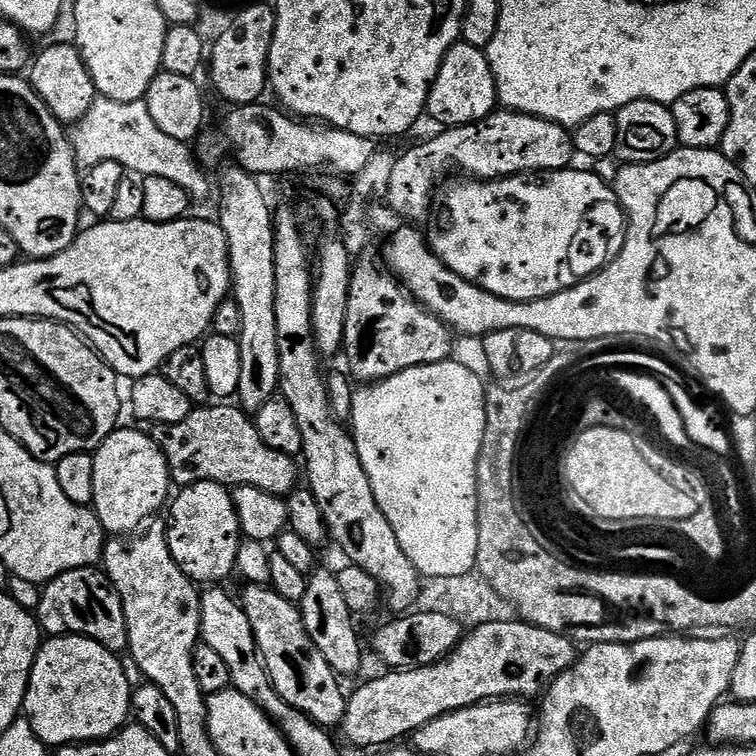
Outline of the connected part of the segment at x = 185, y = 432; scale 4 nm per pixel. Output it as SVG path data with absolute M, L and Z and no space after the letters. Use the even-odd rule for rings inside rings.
M212 402L207 406L193 407L192 413L186 418L182 418L182 422L177 424L158 424L151 429L150 435L156 441L156 445L162 450L162 454L168 463L168 474L171 483L176 486L187 486L189 484L197 484L198 482L214 482L215 484L222 484L229 489L237 488L238 486L258 486L258 490L266 490L266 494L274 494L275 496L287 497L289 492L295 492L298 487L296 481L296 468L298 472L298 464L293 457L282 454L278 450L270 450L270 446L266 446L266 442L262 442L262 438L258 434L253 417L249 415L245 409L239 406L233 406L228 402Z

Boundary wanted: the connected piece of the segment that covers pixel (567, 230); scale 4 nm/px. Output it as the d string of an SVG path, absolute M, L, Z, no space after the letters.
M579 167L563 168L561 172L525 172L518 176L505 176L502 180L474 180L461 179L461 184L456 184L444 196L444 208L437 207L436 221L432 229L427 229L426 240L432 253L442 261L454 274L466 278L466 282L476 284L482 290L490 290L490 294L498 294L503 300L537 300L546 298L555 292L561 292L567 288L573 288L581 280L587 280L595 272L600 271L608 261L622 250L624 245L624 233L626 231L626 217L611 183L608 184L600 176L592 172L579 172Z

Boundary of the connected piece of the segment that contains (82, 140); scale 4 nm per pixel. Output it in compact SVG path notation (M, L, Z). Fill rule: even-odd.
M97 98L90 110L81 120L74 125L70 132L72 141L72 153L76 156L77 165L81 169L87 170L98 166L98 162L118 162L126 170L131 170L141 178L156 176L160 172L160 144L167 145L169 138L158 130L158 125L154 123L154 118L150 118L150 110L144 105L143 100L135 100L129 104L114 102Z

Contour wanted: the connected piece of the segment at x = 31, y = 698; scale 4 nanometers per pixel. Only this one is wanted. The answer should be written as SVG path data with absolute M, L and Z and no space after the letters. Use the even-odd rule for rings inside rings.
M55 636L43 641L36 655L22 709L34 732L50 748L74 743L93 743L116 735L131 715L132 685L126 678L123 661L94 639L85 636Z

